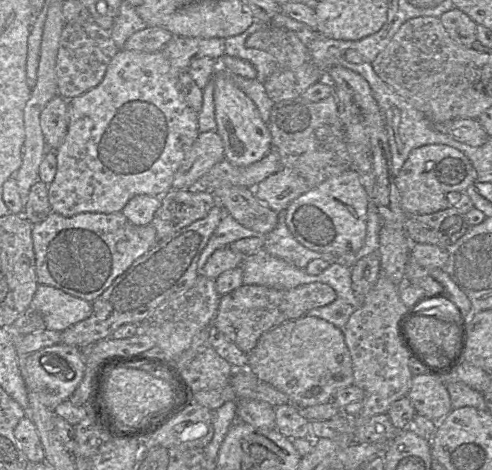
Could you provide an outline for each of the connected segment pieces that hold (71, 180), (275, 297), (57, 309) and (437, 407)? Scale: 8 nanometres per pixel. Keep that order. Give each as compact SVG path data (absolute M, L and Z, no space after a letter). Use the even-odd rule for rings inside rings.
M121 48L109 62L101 82L89 91L68 100L68 129L62 144L55 150L57 170L53 181L48 185L48 198L53 212L72 217L79 213L121 212L126 203L136 195L161 196L171 190L174 175L181 166L192 144L199 134L197 113L187 104L178 85L178 75L174 73L168 59L161 50L154 52L132 51Z
M325 283L303 284L292 289L276 289L262 285L241 285L232 292L220 296L215 326L241 351L249 354L257 345L260 337L267 331L286 321L305 316L310 310L331 304L336 299L334 289Z
M38 284L31 307L41 314L46 329L59 332L92 314L91 302L44 284Z
M429 373L412 377L407 396L416 414L436 422L441 421L453 409L446 383L442 378Z

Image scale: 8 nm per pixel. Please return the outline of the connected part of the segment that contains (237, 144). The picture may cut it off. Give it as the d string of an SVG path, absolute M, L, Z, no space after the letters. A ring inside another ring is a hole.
M216 70L213 100L216 131L223 141L225 158L237 166L248 166L262 159L272 148L268 125L262 120L253 101L234 83L229 71Z

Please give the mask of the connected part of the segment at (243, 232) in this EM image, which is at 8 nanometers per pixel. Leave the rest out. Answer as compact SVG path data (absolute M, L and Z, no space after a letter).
M224 214L197 261L198 276L200 270L204 267L208 258L215 250L229 246L231 243L240 239L256 236L261 235L253 230L245 228L230 215Z

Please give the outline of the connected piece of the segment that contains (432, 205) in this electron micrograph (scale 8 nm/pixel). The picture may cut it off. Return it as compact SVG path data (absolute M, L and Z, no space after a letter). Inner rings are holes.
M429 144L410 151L394 183L405 214L431 214L450 207L450 201L457 201L476 179L475 168L461 151L445 144Z

